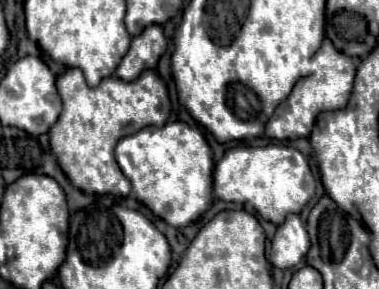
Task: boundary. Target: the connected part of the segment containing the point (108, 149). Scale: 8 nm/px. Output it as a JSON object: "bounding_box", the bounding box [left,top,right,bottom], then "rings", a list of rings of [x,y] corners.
{"bounding_box":[50,68,170,197],"rings":[[[70,68],[58,75],[56,89],[62,97],[62,113],[50,129],[50,149],[62,171],[70,183],[84,193],[126,197],[130,193],[130,181],[116,165],[114,147],[118,139],[126,135],[132,135],[148,125],[164,125],[168,121],[170,101],[164,81],[156,71],[148,69],[134,81],[106,77],[98,87],[88,87],[82,71]]]}

